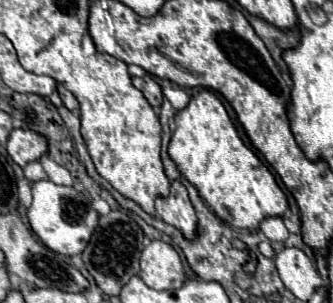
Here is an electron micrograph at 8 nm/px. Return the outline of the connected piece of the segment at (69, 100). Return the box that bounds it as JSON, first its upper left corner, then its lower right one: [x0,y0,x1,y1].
[58,85,78,113]

